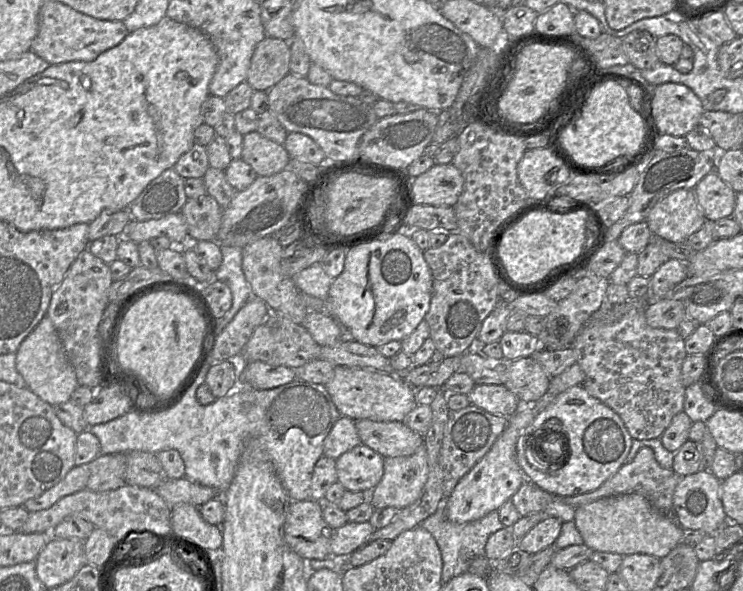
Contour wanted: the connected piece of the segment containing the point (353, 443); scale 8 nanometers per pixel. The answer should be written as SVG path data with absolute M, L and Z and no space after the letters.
M341 416L324 441L323 456L337 459L361 444L355 420Z

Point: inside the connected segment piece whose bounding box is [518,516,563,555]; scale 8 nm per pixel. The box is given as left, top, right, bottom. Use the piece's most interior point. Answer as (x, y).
(545, 533)

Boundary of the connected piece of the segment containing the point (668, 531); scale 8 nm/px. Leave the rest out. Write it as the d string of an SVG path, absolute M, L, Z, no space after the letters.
M637 493L605 497L579 506L573 521L583 538L583 544L593 551L617 553L623 557L647 554L661 559L679 543L684 542L684 529Z

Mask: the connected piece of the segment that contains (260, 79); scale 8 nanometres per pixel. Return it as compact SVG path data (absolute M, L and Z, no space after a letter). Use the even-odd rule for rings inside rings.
M266 36L256 45L246 79L254 90L269 91L290 73L289 42Z

